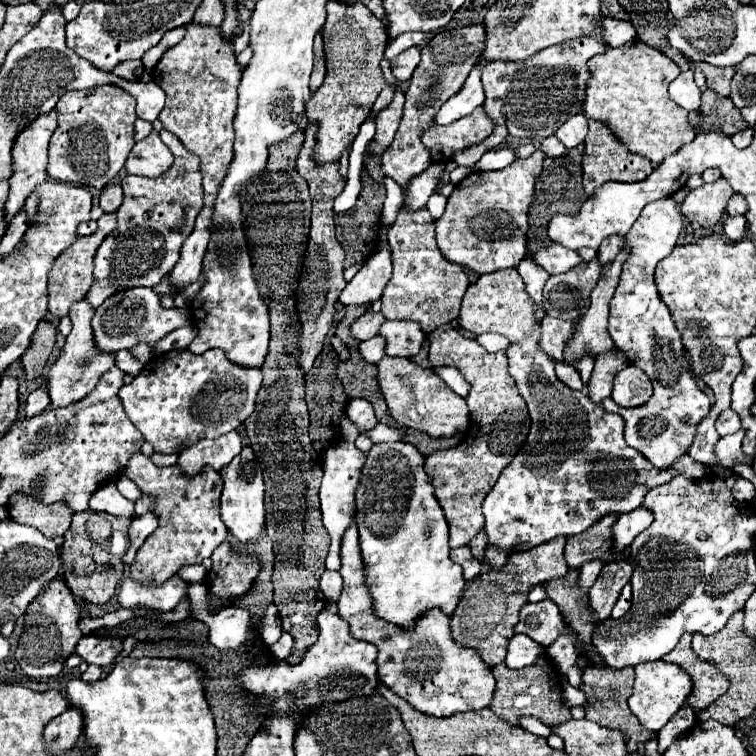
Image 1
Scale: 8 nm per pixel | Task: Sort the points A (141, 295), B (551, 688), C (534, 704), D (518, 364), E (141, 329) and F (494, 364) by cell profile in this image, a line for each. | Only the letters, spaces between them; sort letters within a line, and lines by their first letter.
A E
B C
D
F

